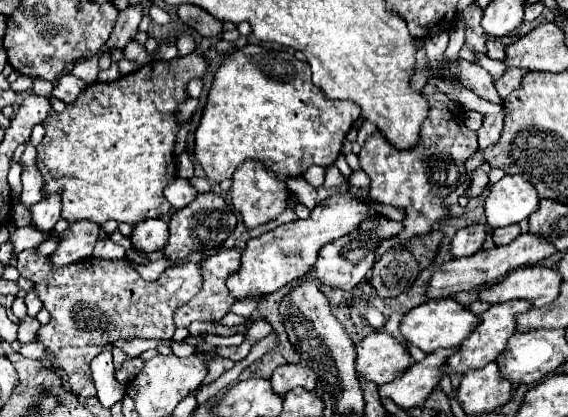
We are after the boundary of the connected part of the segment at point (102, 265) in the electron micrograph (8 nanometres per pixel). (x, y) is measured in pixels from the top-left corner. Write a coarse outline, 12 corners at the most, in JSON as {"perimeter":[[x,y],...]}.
{"perimeter":[[125,260],[17,270],[51,314],[37,340],[77,396],[117,338],[173,338],[199,262],[145,282]]}

